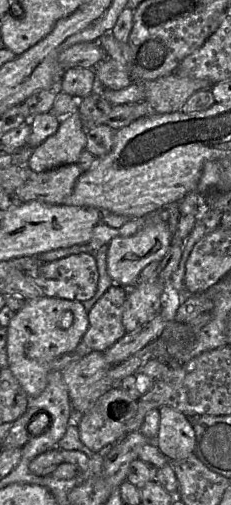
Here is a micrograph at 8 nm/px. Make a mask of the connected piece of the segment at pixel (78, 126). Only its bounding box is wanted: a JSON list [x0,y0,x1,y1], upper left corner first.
[26,109,86,172]

